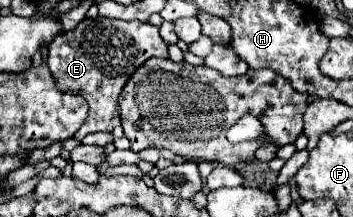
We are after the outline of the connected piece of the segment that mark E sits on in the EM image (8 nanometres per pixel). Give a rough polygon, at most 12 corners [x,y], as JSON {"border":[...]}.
{"border":[[84,19],[48,45],[58,89],[90,105],[74,135],[120,125],[118,95],[158,27]]}

